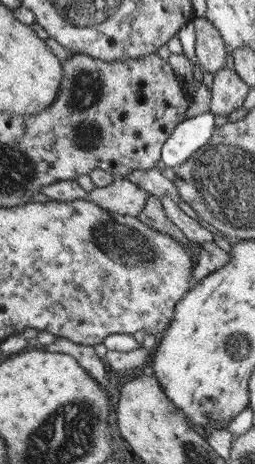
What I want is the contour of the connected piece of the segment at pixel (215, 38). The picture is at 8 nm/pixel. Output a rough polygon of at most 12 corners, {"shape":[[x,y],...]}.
{"shape":[[196,17],[194,57],[202,71],[225,67],[226,45],[212,24]]}

